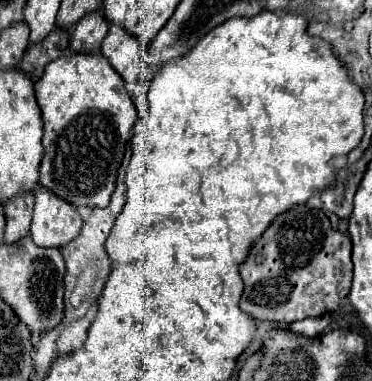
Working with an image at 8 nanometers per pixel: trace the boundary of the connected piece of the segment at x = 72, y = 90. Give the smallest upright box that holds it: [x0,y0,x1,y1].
[35,52,137,208]

